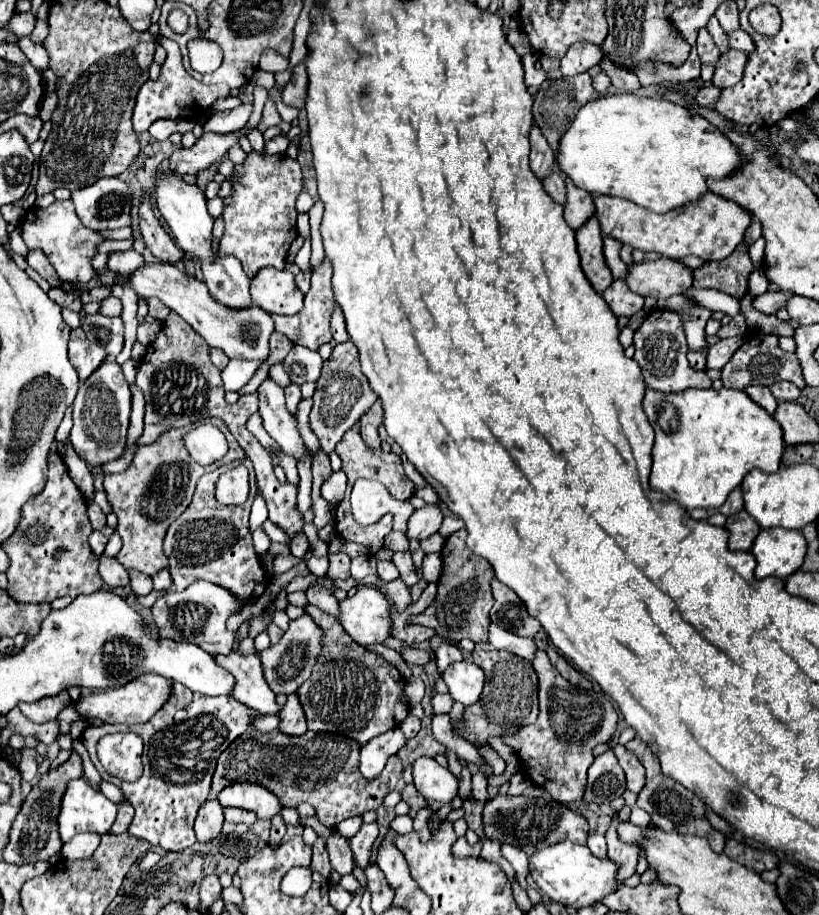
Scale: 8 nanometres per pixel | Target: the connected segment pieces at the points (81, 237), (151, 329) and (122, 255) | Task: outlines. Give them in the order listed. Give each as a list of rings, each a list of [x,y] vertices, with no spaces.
[[[53,201],[45,209],[31,207],[23,219],[21,235],[31,251],[39,249],[45,253],[45,257],[55,267],[61,281],[89,283],[93,279],[93,267],[89,261],[95,255],[95,245],[101,241],[101,237],[93,229],[83,227],[71,201]]]
[[[153,321],[153,323],[143,323],[143,325],[139,325],[137,341],[147,347],[147,345],[151,345],[151,341],[155,341],[155,337],[159,335],[159,331],[161,331],[161,327],[159,327],[157,321]]]
[[[129,249],[129,251],[113,251],[113,253],[109,255],[107,267],[113,269],[113,271],[117,271],[117,273],[131,273],[131,271],[135,271],[137,267],[141,267],[143,263],[145,263],[143,257],[141,257],[137,251]]]

